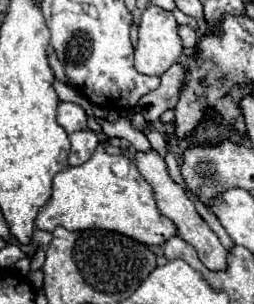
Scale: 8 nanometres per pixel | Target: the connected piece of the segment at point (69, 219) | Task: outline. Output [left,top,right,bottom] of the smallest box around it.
[35,146,177,246]

